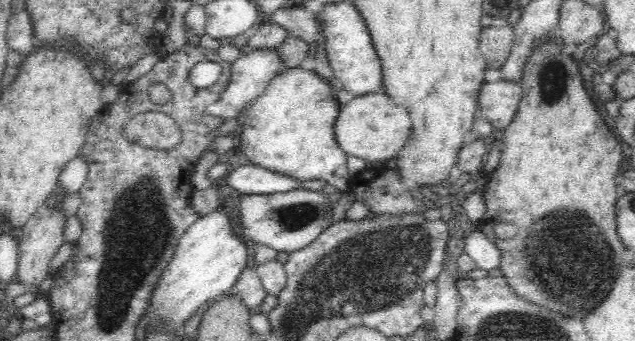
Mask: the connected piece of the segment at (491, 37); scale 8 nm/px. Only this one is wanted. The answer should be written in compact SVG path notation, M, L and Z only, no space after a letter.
M486 26L479 38L479 54L487 60L488 69L500 69L506 62L514 44L512 26Z

